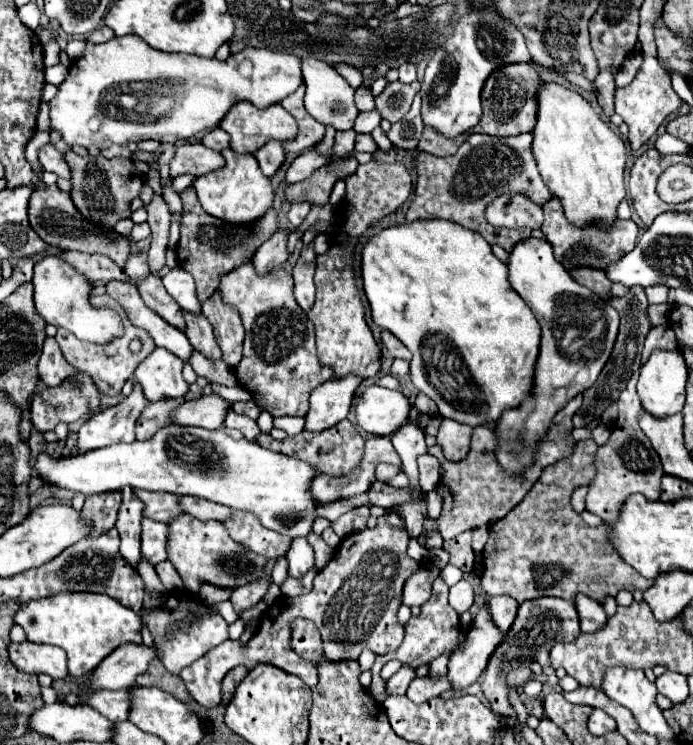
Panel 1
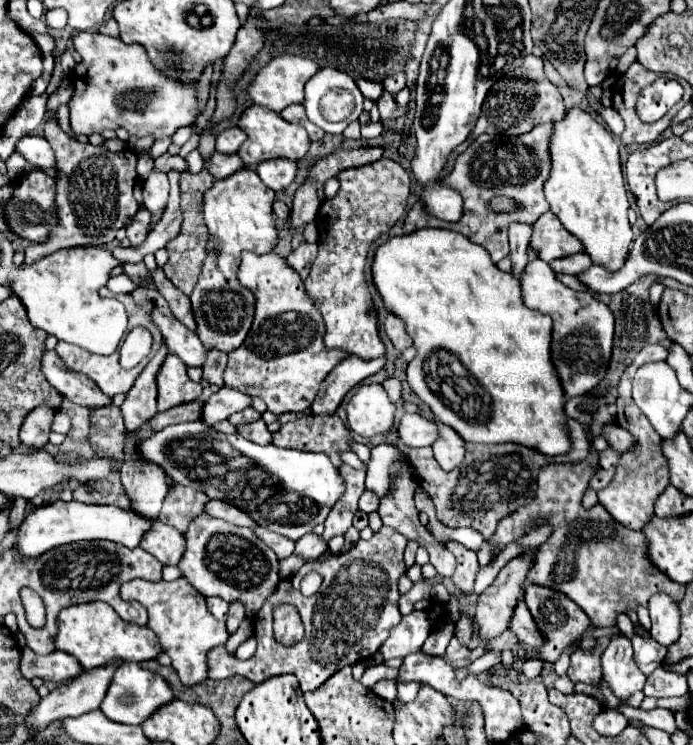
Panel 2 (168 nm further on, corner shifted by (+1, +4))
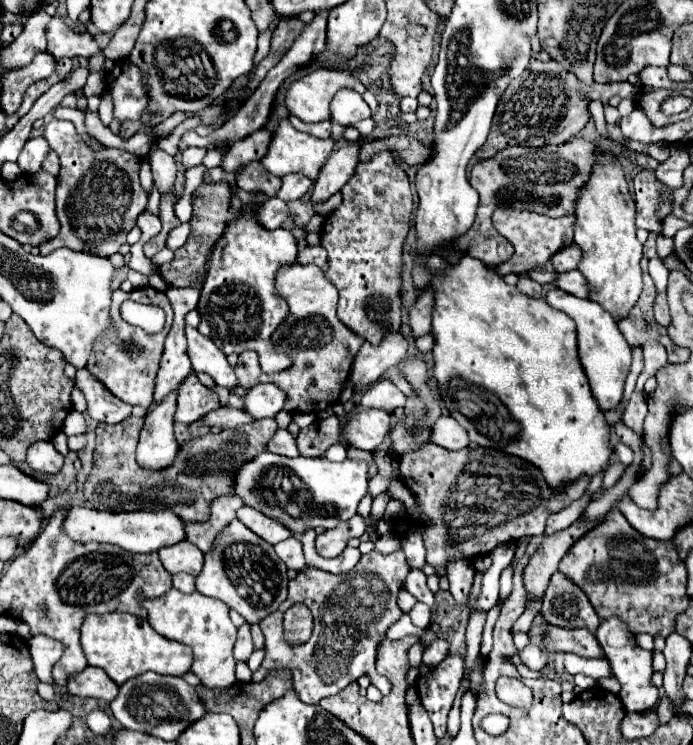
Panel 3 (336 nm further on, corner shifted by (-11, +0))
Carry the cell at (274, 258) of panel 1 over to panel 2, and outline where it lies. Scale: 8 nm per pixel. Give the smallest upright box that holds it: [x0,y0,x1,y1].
[290,180,320,226]

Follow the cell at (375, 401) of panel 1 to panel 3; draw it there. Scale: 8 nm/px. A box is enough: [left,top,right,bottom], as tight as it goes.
[344,408,392,452]

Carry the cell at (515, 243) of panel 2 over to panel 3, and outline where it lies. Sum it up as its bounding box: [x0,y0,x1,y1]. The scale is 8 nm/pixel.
[516,276,544,298]

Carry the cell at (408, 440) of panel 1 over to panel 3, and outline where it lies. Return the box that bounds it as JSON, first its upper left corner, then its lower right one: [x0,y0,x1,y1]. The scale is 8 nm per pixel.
[430,414,470,450]

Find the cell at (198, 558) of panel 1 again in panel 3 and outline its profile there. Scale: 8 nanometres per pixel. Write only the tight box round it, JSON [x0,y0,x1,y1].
[196,520,288,624]

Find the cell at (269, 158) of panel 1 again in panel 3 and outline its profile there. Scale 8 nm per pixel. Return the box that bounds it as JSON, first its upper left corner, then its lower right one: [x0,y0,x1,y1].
[276,174,312,202]

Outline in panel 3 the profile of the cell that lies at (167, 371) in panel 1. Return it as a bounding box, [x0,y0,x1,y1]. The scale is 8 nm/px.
[174,374,220,424]

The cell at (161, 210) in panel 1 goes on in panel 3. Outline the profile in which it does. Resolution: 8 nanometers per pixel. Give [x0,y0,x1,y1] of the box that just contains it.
[150,150,176,194]

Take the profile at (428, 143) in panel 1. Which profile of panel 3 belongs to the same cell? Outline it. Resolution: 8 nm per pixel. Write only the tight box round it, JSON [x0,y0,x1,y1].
[476,60,634,158]

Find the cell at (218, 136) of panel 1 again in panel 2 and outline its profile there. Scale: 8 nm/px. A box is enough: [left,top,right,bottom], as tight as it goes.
[216,126,246,154]

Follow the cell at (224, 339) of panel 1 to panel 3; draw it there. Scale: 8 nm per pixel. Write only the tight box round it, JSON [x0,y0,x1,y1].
[198,192,298,372]

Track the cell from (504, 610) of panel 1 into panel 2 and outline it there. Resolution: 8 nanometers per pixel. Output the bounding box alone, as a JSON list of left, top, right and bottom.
[510,600,544,650]

